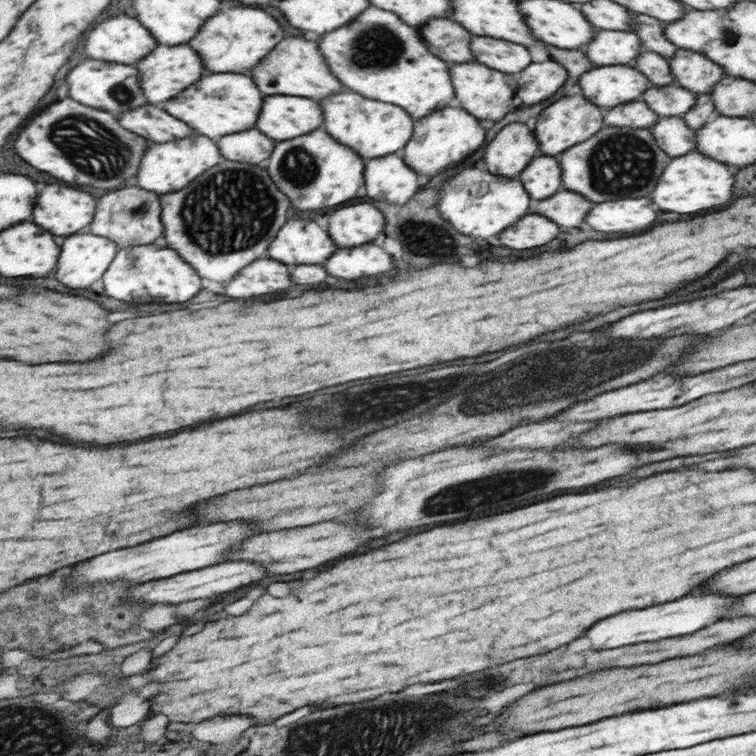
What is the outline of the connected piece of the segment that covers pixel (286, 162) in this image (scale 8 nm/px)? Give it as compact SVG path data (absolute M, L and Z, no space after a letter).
M318 130L310 132L310 136L300 136L298 140L278 142L278 152L274 152L274 160L270 160L266 168L270 168L274 184L294 200L294 208L324 210L356 198L366 171L366 159L358 154L356 150L350 150L349 145L334 142L330 134Z

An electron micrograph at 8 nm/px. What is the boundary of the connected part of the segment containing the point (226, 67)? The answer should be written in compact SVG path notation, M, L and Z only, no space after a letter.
M230 8L222 10L218 20L210 20L210 24L206 24L206 32L194 40L192 48L202 52L200 56L206 60L206 68L212 72L248 72L282 40L284 30L270 14L254 8Z

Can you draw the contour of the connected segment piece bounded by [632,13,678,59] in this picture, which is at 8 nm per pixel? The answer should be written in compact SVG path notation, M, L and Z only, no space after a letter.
M634 14L632 31L642 40L644 50L661 54L670 59L677 53L677 46L672 44L665 35L665 23L647 14Z

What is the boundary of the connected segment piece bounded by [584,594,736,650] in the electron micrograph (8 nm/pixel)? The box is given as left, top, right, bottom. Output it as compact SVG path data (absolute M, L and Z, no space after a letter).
M718 594L684 596L674 602L666 602L660 606L646 608L646 610L630 610L630 612L622 612L618 616L600 620L594 628L590 628L590 632L584 632L584 638L588 638L592 642L594 650L612 650L612 648L620 648L620 646L628 646L628 644L638 644L638 642L656 642L656 640L662 640L668 636L682 636L682 634L696 632L698 628L718 622L722 618L724 610L734 600L736 598L718 596Z

